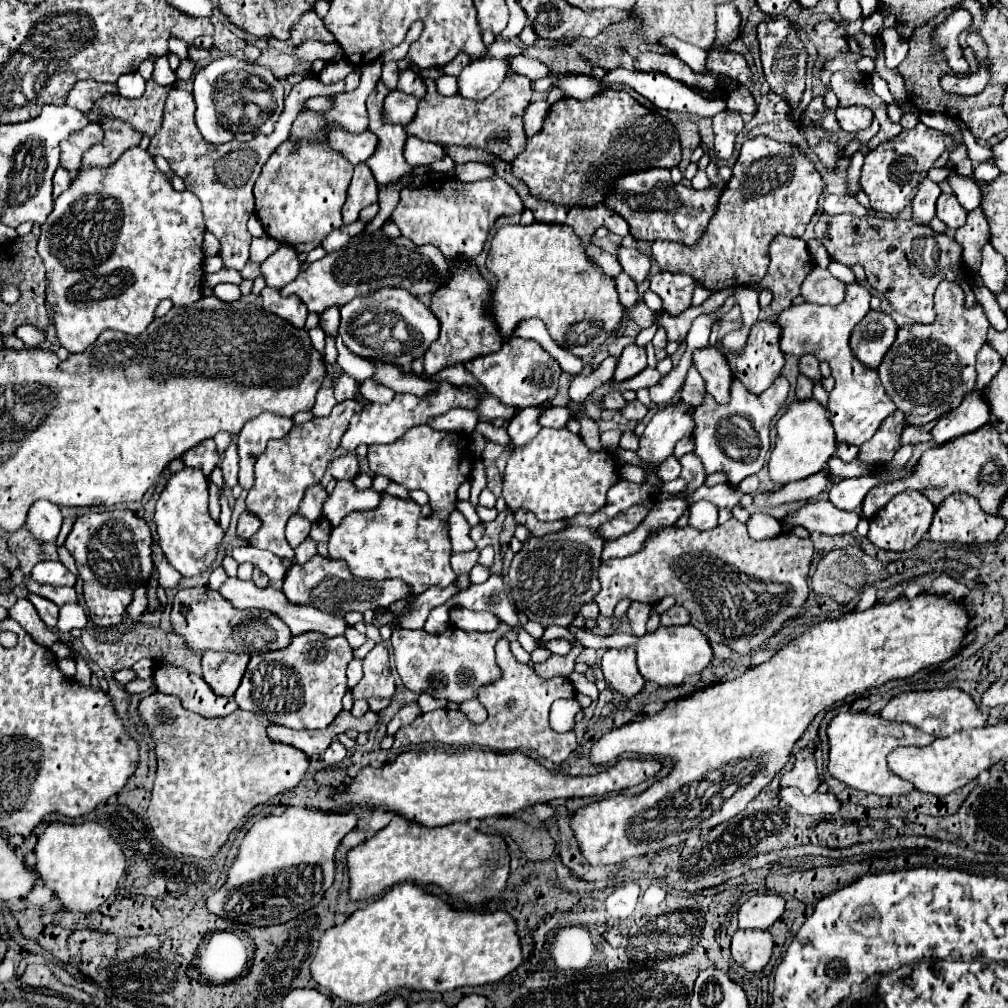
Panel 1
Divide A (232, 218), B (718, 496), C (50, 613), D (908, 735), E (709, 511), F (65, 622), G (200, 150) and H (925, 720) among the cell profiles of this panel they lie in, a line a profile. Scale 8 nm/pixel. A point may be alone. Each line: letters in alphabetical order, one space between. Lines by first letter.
A G
B
C
D
E
F
H

